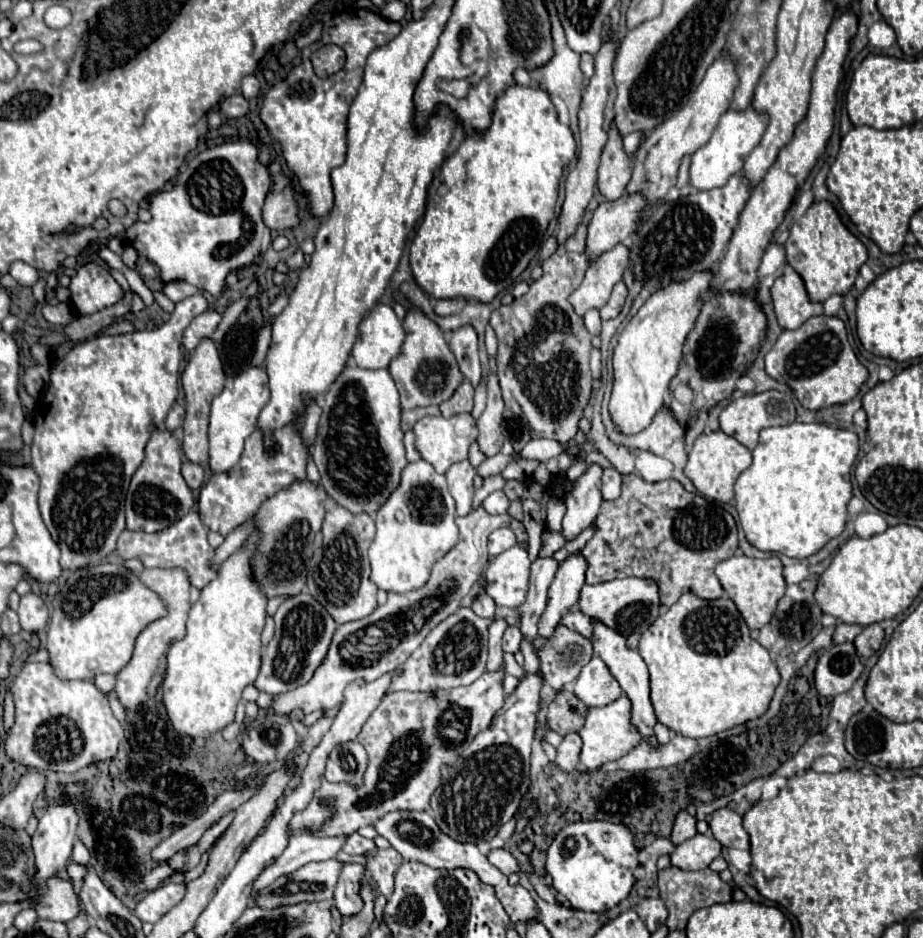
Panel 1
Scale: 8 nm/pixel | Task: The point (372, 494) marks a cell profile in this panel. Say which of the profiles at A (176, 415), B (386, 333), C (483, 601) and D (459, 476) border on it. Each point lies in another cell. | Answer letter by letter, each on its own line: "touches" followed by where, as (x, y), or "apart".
A: apart
B: touches (370, 369)
C: apart
D: apart

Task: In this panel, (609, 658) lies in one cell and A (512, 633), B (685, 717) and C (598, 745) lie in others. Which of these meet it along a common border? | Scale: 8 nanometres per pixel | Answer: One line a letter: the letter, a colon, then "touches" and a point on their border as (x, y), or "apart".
A: apart
B: touches (648, 682)
C: touches (630, 716)

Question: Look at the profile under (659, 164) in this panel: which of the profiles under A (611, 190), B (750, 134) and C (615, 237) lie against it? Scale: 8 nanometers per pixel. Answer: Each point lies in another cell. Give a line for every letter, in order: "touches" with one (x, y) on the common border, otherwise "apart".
A: touches (631, 174)
B: touches (712, 133)
C: touches (641, 193)

